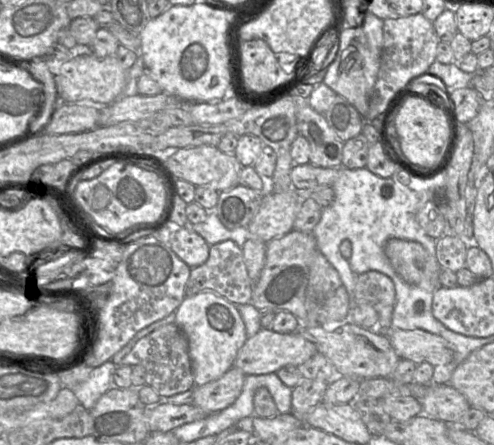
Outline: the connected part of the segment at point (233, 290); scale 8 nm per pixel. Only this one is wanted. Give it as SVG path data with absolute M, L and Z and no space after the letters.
M231 240L210 246L207 260L200 266L191 269L185 285L185 295L192 296L200 292L213 292L232 304L249 304L253 284L248 275L242 248Z

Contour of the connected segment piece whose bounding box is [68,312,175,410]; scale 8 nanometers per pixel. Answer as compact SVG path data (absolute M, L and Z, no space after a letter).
M173 312L143 328L123 348L121 348L111 360L93 368L91 374L85 381L75 385L74 387L68 387L73 390L80 405L85 409L90 410L105 392L110 388L117 388L113 386L113 374L117 365L120 365L121 360L132 350L134 345L140 339L162 326L174 323L174 320L175 313Z

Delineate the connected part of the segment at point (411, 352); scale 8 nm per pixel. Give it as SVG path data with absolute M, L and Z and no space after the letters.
M392 328L386 335L400 359L437 366L448 364L454 358L454 351L444 338L425 330Z

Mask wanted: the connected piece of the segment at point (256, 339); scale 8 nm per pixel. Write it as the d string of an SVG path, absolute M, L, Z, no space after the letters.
M270 328L260 329L255 335L246 339L236 355L233 367L240 369L245 375L276 373L286 365L297 367L317 353L316 346L298 331L282 334Z

